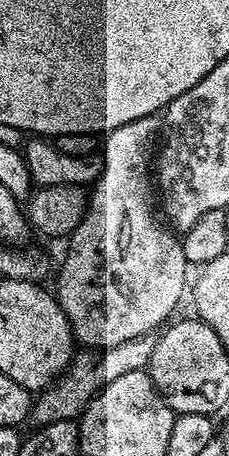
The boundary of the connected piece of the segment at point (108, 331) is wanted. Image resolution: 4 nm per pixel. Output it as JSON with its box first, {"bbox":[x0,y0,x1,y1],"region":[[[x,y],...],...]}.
{"bbox":[56,116,188,350],"region":[[[151,116],[132,120],[132,124],[124,124],[105,135],[106,147],[103,150],[101,147],[100,150],[104,163],[102,174],[89,191],[86,219],[69,239],[70,251],[67,252],[66,259],[62,262],[62,271],[58,274],[56,297],[58,305],[70,322],[75,339],[83,347],[107,350],[116,344],[124,344],[124,340],[136,340],[136,336],[157,331],[177,308],[182,293],[185,290],[187,293],[188,263],[182,243],[161,221],[158,223],[150,211],[152,178],[151,175],[150,178],[146,175],[146,165],[149,162],[151,165],[150,141],[153,138],[155,141],[159,126],[159,119]]]}

